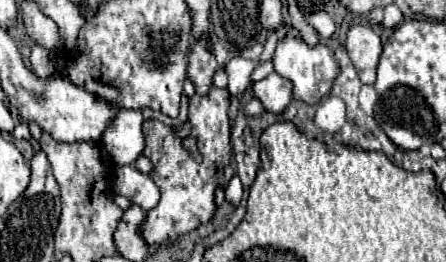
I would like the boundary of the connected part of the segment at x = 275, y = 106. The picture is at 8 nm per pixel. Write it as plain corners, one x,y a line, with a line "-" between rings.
276,71
270,73
266,79
252,85
252,93
262,101
266,111
282,113
292,101
292,87
290,79
282,79

